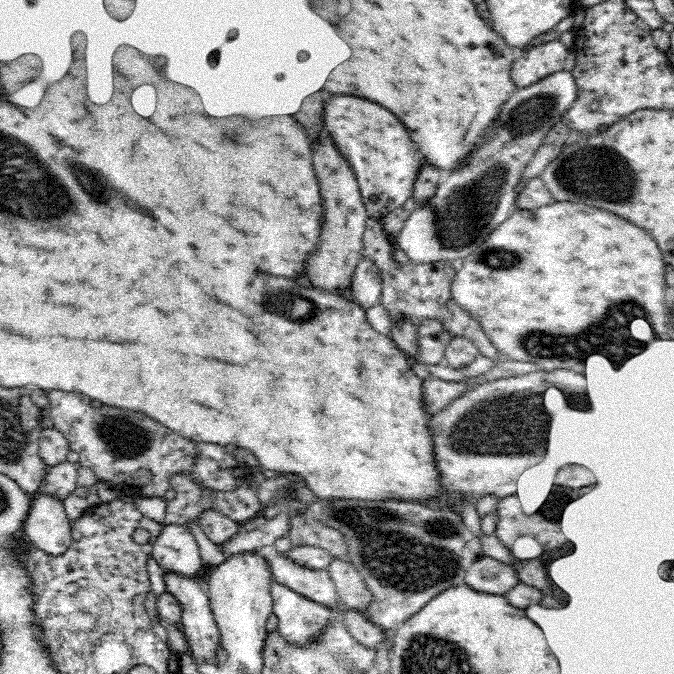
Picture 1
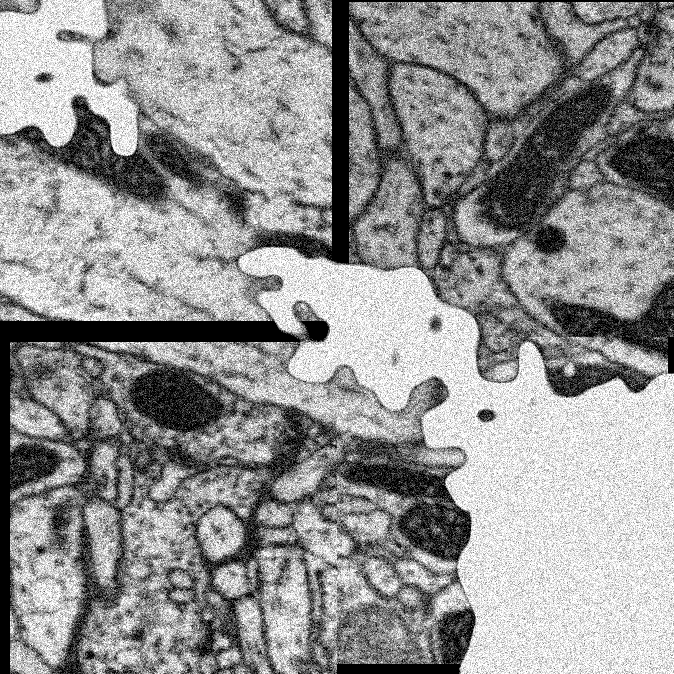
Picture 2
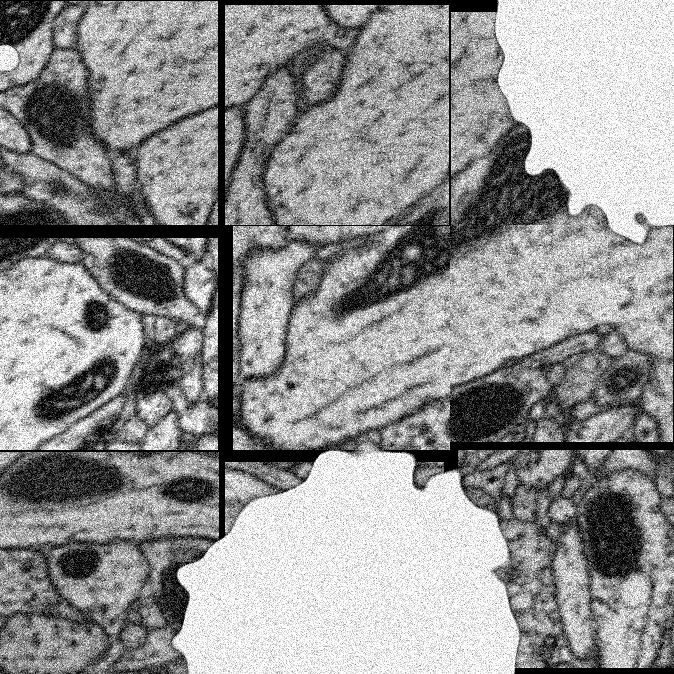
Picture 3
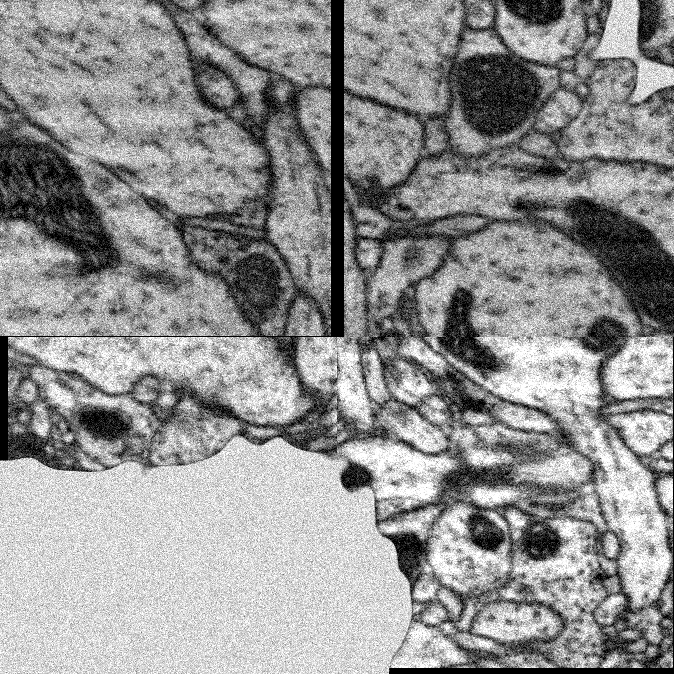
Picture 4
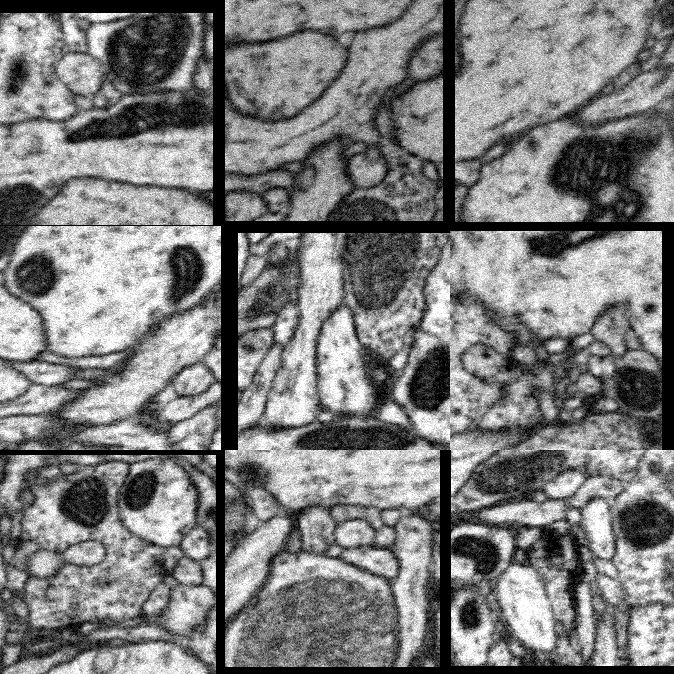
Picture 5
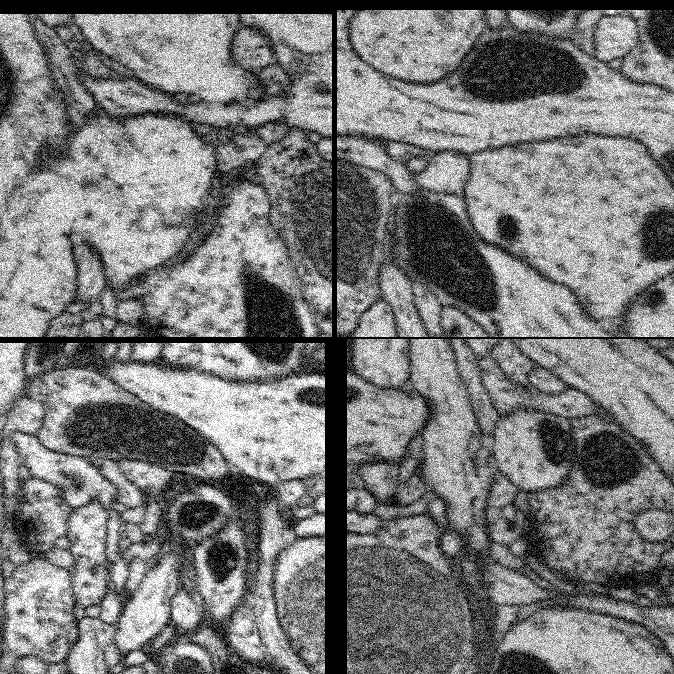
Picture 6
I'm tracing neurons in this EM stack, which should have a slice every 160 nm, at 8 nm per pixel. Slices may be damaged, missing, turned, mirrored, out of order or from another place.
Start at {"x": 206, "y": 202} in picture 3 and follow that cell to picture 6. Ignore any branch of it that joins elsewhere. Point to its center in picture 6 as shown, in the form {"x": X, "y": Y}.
{"x": 415, "y": 42}

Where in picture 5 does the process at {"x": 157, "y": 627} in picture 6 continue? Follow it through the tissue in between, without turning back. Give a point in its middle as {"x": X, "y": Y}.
{"x": 522, "y": 595}

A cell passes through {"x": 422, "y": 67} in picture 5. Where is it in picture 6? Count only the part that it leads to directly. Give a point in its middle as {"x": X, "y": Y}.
{"x": 248, "y": 51}

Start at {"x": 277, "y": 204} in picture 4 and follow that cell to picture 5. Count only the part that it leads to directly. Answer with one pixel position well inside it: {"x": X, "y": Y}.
{"x": 294, "y": 402}

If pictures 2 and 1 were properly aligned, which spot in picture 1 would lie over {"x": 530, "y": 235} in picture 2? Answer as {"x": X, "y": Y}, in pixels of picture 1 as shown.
{"x": 464, "y": 255}

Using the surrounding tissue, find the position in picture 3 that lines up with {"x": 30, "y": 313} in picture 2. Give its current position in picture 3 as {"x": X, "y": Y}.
{"x": 597, "y": 331}

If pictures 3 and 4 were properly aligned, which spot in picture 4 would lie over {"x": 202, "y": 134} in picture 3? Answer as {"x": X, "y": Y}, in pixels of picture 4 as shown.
{"x": 360, "y": 123}

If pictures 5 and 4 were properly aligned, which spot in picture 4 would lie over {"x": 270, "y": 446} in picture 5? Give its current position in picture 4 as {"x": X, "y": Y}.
{"x": 367, "y": 479}

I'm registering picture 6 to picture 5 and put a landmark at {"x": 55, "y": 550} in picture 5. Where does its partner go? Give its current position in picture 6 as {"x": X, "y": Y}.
{"x": 651, "y": 506}

